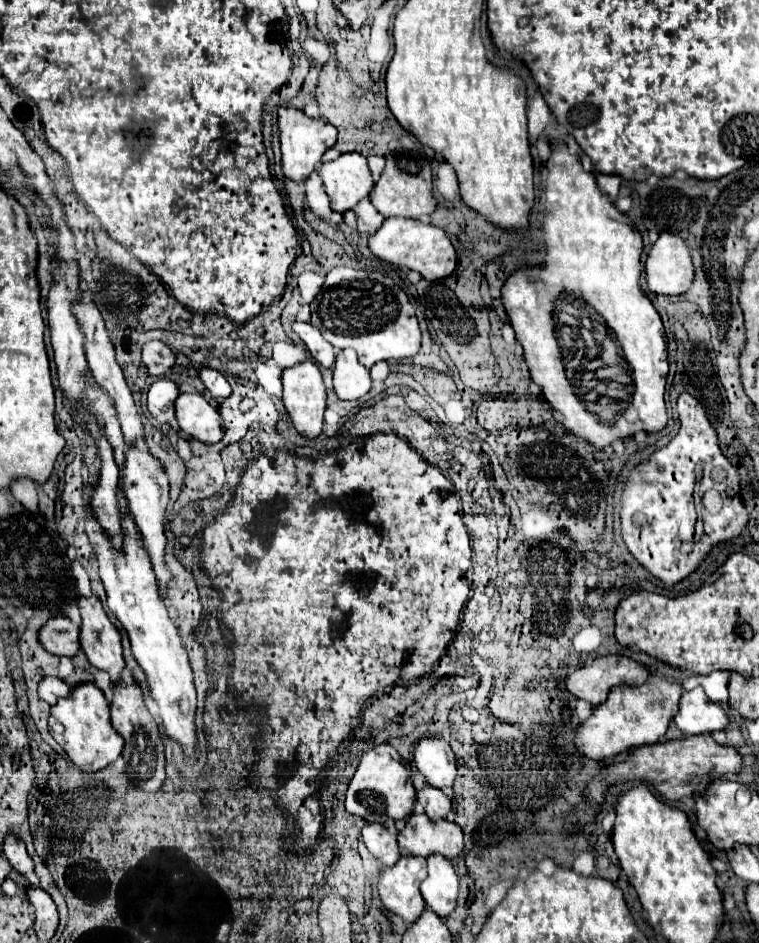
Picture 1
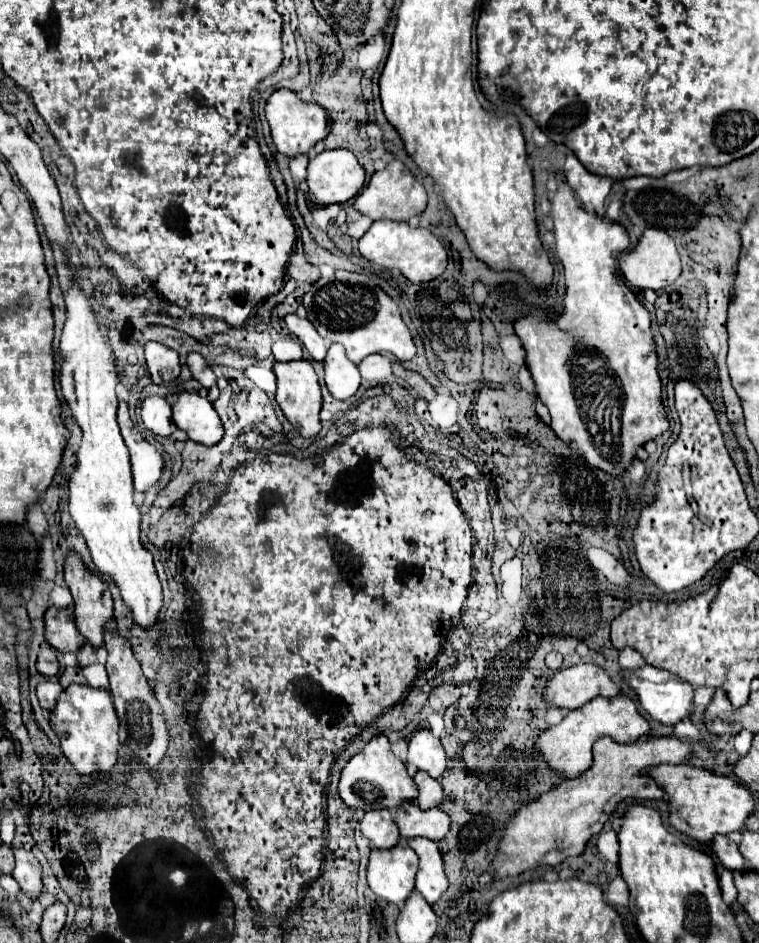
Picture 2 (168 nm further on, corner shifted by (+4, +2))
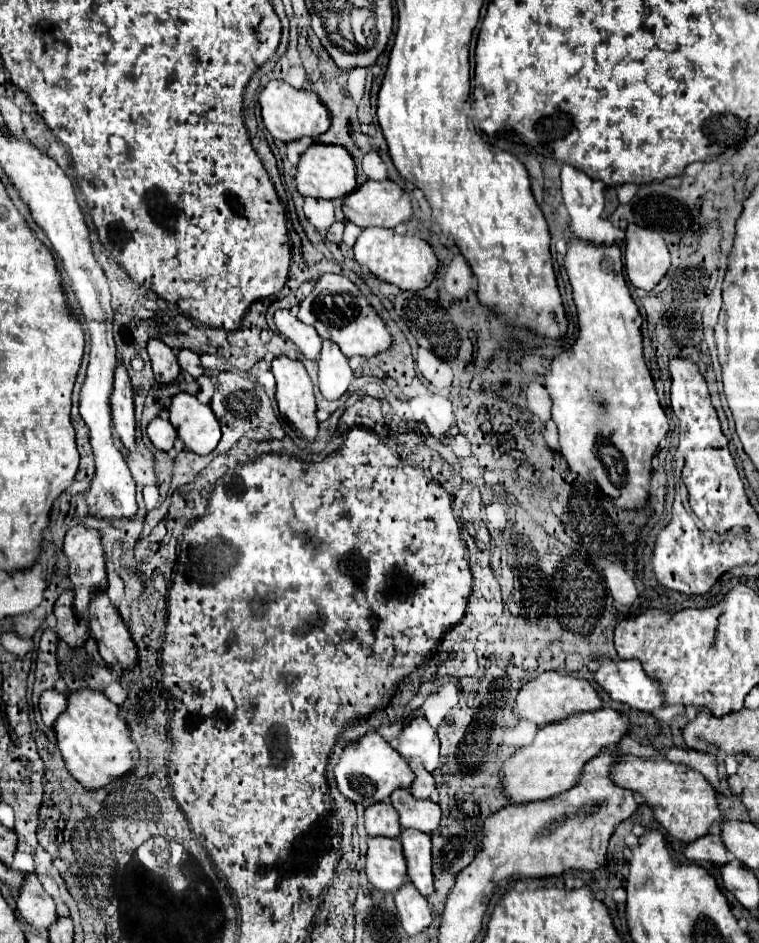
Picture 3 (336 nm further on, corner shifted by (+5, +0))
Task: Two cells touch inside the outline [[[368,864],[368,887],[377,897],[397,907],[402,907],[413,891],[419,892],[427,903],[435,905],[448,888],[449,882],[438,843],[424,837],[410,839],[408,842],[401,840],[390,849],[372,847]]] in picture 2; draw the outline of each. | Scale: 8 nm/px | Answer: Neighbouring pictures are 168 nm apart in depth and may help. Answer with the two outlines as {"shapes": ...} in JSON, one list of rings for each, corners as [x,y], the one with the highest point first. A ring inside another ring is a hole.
{"shapes":[[[[424,837],[410,839],[407,843],[419,860],[414,891],[419,892],[427,903],[435,905],[449,884],[438,843]]],[[[404,840],[390,849],[372,847],[368,864],[368,887],[383,901],[402,907],[415,889],[419,868],[415,851]]]]}

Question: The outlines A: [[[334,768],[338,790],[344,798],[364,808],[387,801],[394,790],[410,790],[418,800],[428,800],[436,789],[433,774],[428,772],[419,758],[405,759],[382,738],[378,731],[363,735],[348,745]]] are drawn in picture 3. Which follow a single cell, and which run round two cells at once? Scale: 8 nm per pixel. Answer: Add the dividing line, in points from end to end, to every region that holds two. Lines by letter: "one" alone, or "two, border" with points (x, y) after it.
A: two, border (408, 760), (407, 764), (415, 776), (410, 789)

